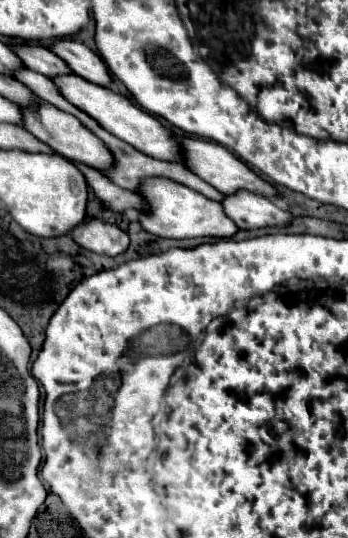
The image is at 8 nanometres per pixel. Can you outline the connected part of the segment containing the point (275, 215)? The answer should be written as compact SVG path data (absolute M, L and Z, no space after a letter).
M238 190L224 196L222 208L226 216L238 228L264 228L264 226L282 226L292 218L290 212L272 204L268 198L262 198L248 190Z

